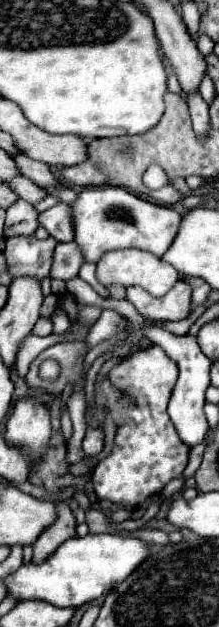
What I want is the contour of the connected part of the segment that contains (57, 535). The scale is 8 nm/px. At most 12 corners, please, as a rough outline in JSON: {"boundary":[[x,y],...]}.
{"boundary":[[57,502],[57,518],[33,544],[33,562],[41,562],[61,542],[75,536],[75,516]]}

